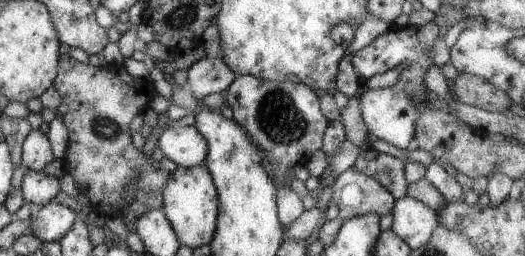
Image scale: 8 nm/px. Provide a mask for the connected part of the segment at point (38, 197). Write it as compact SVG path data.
M28 170L21 184L24 202L30 202L34 208L39 208L54 201L61 191L59 179L44 172Z

